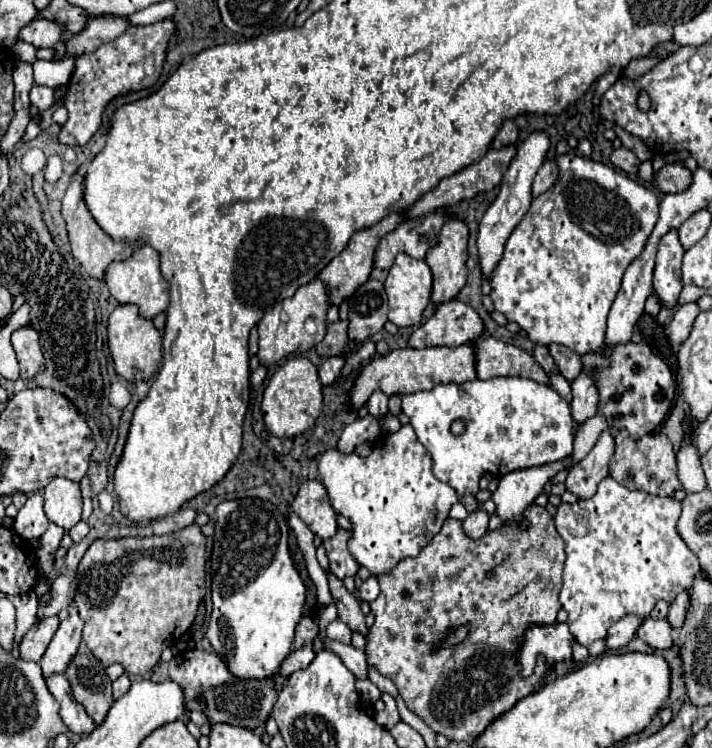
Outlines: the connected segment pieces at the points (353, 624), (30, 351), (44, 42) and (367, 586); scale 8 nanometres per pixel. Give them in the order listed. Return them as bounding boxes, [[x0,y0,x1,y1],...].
[[328,573,368,637],[12,325,44,381],[18,19,62,49],[358,577,380,601]]

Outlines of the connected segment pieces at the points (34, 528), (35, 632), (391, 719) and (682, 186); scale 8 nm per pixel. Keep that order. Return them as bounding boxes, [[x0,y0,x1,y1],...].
[[14,493,50,539],[18,617,60,663],[376,693,400,729],[656,163,692,193]]

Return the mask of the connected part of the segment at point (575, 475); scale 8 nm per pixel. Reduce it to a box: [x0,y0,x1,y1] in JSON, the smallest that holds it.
[564,431,614,499]

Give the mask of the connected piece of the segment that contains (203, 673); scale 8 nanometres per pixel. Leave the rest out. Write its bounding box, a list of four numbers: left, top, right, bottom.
[150,643,316,731]

